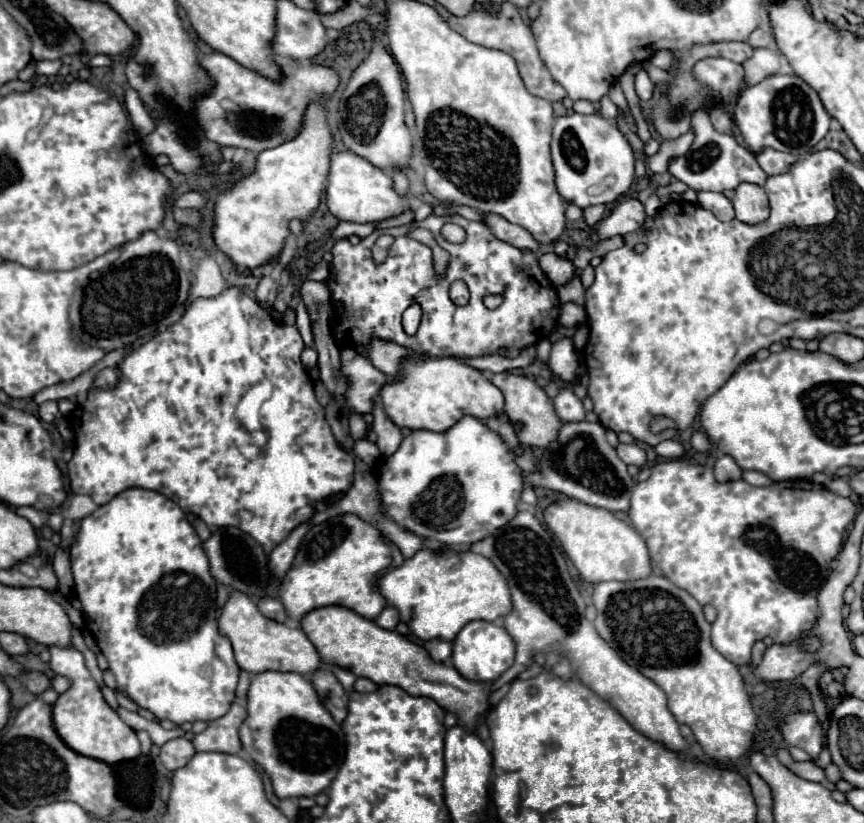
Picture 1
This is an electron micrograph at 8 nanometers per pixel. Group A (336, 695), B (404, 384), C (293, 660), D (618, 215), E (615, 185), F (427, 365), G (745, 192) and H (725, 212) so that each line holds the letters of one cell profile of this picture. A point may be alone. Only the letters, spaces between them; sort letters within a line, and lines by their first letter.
A
B F
C
D
E
G
H

